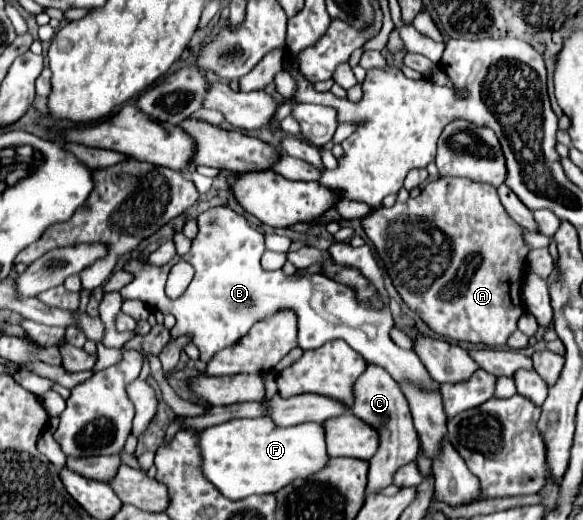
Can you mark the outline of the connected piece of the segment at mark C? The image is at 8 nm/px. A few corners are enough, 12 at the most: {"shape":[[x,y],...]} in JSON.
{"shape":[[369,364],[353,414],[379,434],[367,494],[419,454],[399,384]]}

